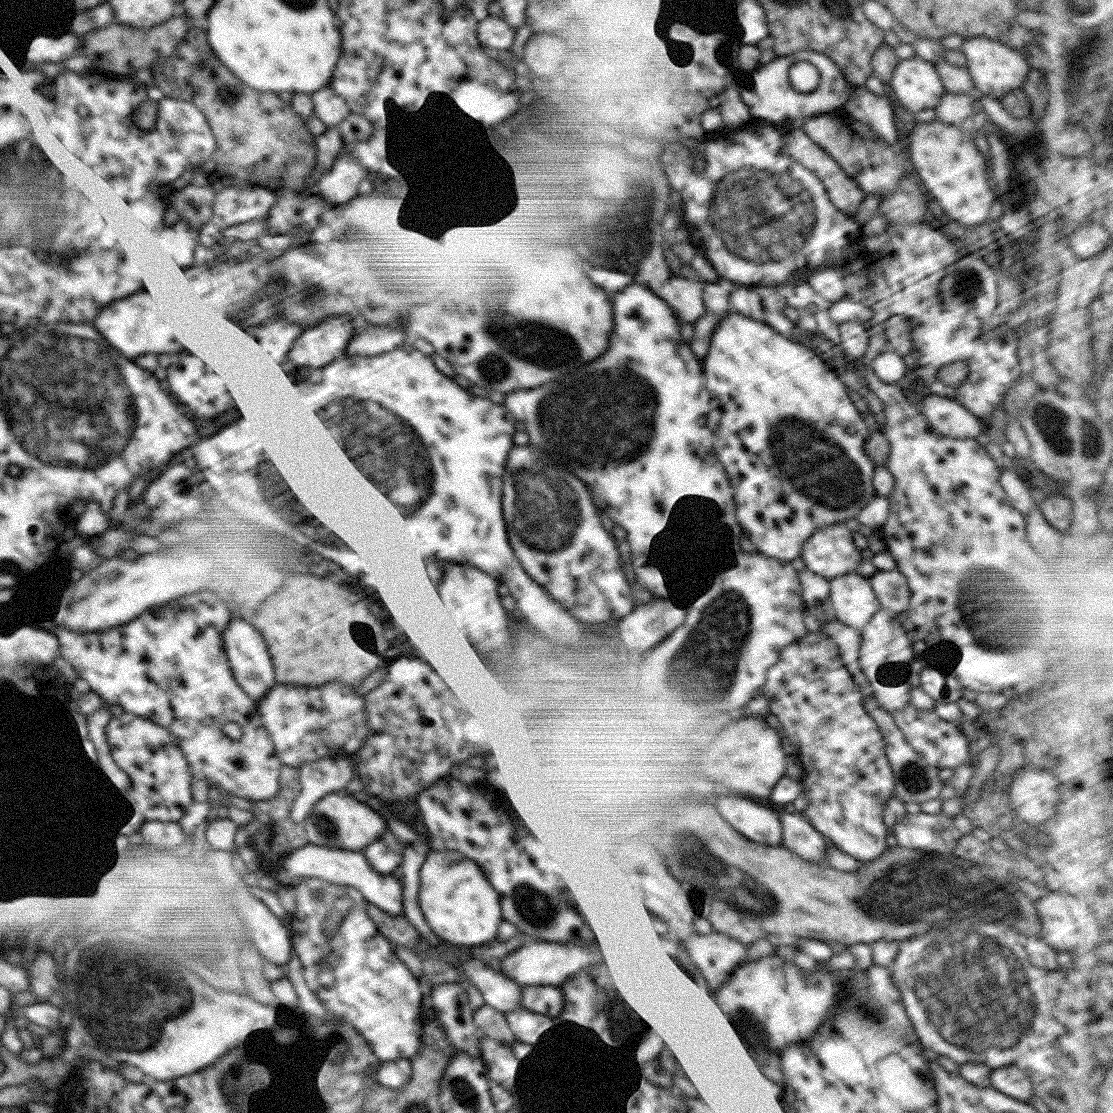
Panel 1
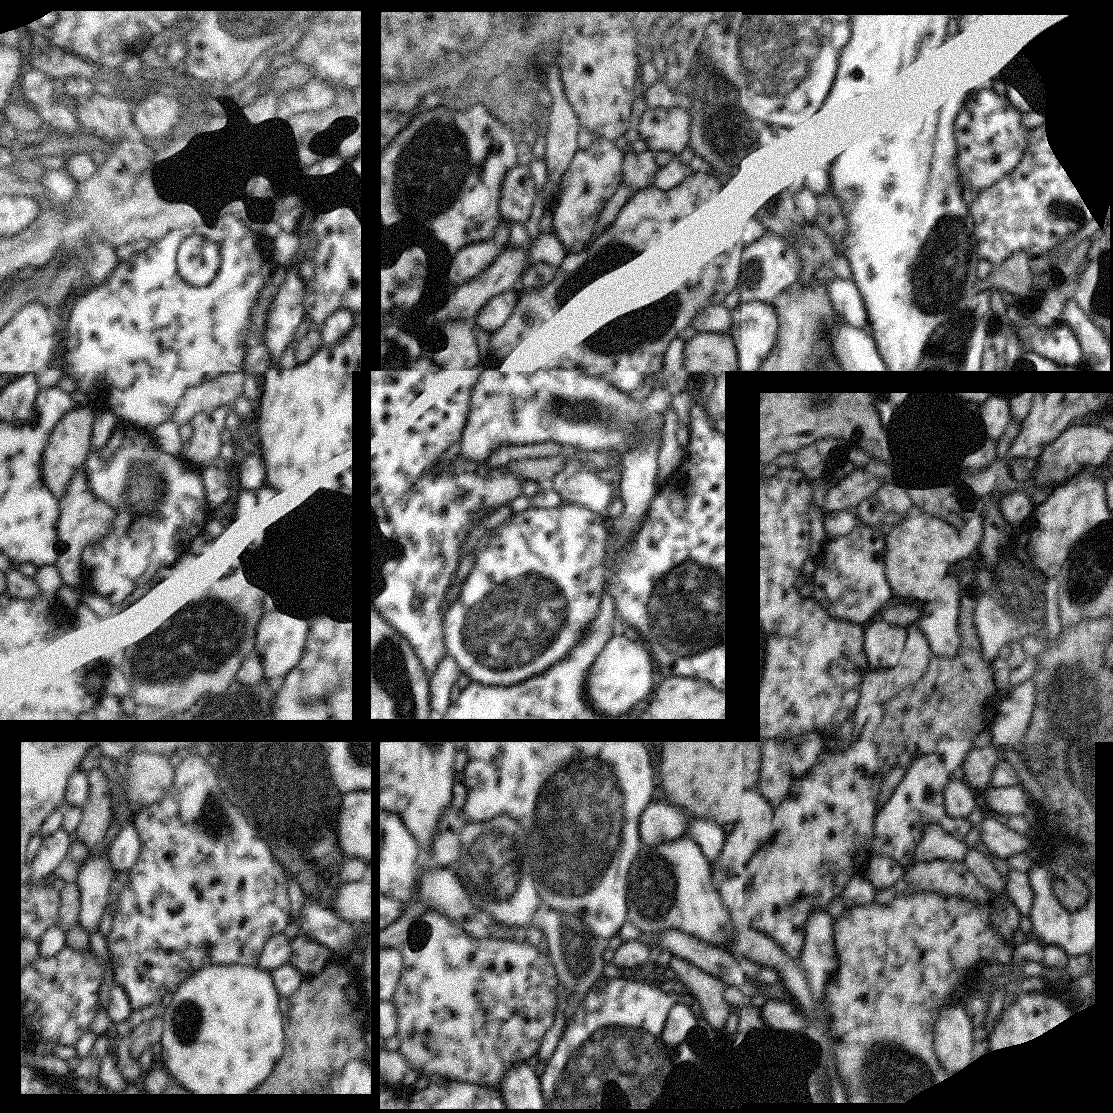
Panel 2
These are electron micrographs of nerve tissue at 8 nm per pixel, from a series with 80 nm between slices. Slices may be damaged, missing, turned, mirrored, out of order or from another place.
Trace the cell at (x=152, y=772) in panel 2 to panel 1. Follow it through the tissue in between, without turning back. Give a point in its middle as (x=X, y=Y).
(x=545, y=52)

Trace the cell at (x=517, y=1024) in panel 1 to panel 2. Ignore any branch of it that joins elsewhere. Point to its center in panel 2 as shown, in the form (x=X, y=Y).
(x=995, y=415)

